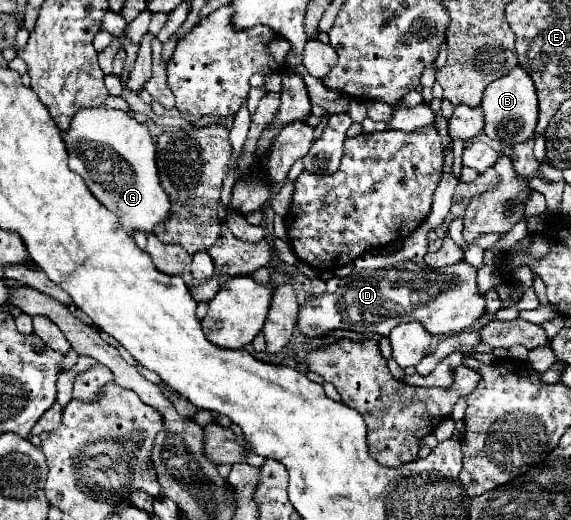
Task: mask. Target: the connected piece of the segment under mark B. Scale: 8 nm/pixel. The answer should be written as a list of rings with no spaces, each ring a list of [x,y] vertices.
[[[521,66],[513,68],[513,72],[495,80],[485,88],[481,100],[481,108],[485,112],[485,134],[501,144],[519,144],[529,140],[537,126],[537,116],[539,116],[537,104],[539,104],[537,90],[531,76]]]

